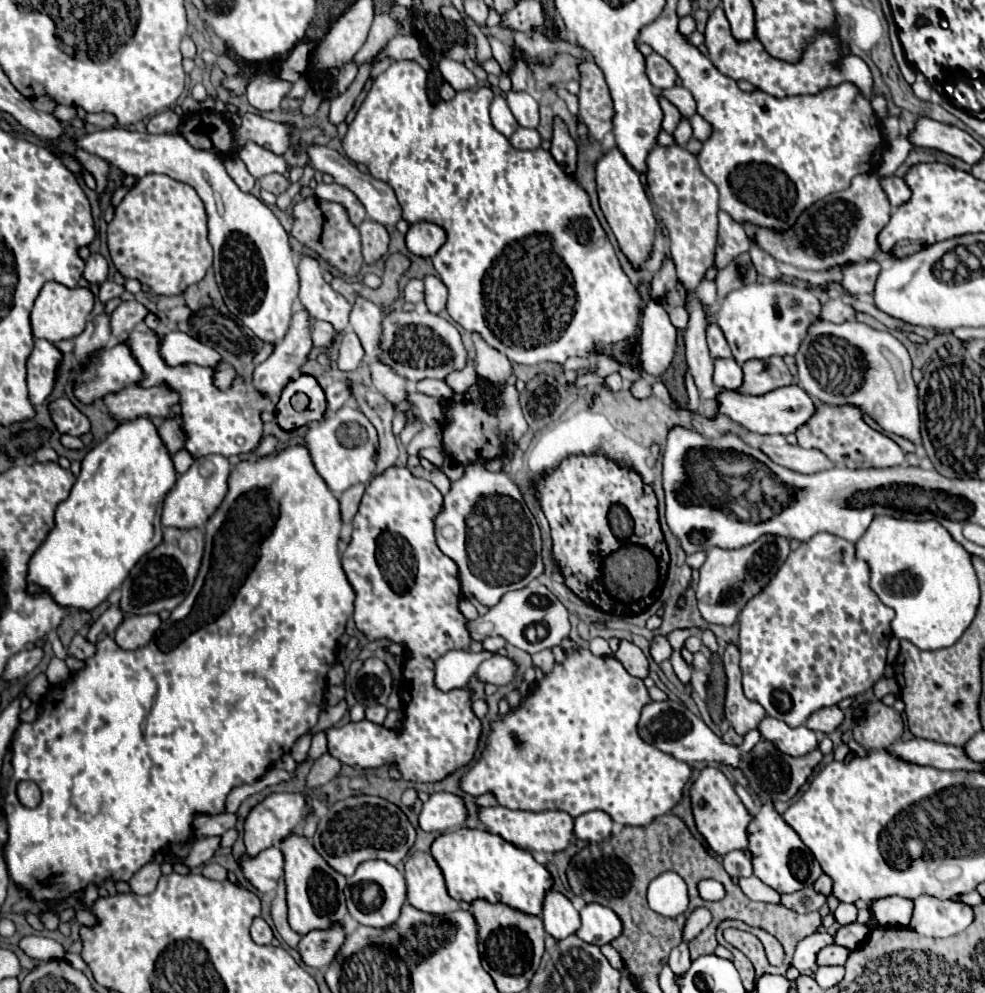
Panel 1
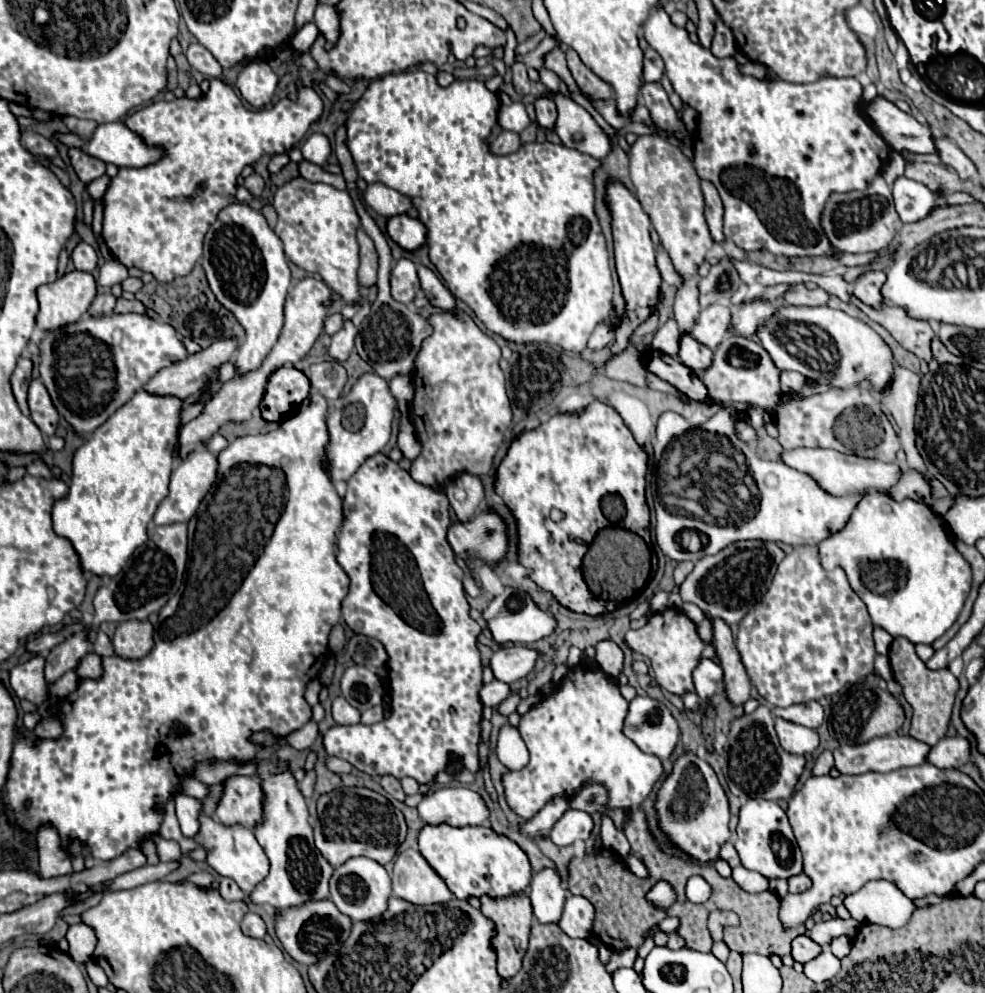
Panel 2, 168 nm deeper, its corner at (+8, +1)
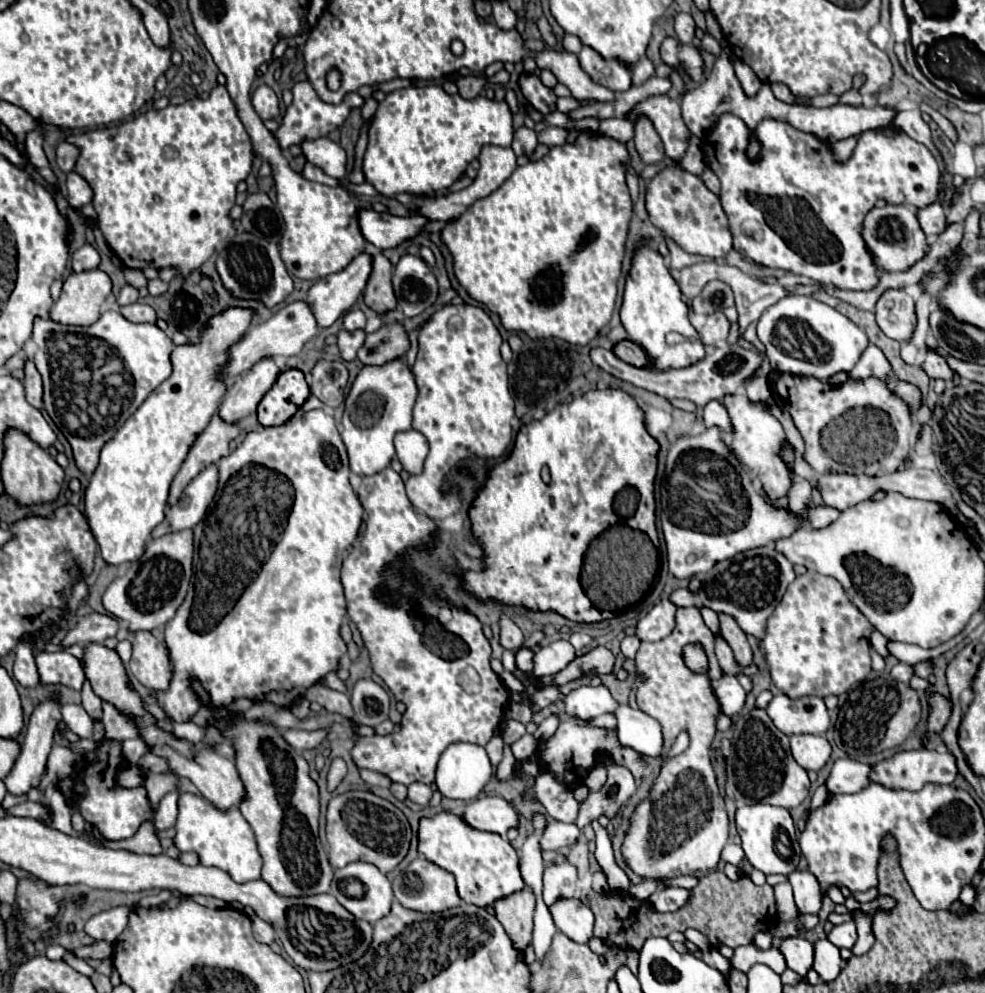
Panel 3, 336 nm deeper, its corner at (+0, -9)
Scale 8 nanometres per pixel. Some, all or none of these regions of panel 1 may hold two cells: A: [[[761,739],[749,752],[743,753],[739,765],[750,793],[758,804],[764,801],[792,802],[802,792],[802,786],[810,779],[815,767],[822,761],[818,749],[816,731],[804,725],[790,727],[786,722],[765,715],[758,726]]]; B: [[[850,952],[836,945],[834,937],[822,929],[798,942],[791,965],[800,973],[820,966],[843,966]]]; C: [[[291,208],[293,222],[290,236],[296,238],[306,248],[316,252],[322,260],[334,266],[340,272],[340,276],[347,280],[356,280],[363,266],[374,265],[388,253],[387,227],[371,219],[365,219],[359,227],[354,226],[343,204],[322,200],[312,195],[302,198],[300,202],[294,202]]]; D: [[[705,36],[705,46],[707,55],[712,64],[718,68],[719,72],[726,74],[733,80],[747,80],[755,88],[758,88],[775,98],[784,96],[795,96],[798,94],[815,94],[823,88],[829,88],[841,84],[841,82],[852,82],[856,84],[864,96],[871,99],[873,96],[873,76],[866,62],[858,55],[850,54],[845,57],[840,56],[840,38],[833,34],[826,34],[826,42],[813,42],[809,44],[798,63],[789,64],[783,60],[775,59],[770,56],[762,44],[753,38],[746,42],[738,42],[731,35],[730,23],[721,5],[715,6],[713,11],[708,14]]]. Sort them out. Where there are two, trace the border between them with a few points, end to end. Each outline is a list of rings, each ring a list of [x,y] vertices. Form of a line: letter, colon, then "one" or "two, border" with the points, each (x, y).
A: two, border (761, 737), (763, 736), (771, 741), (781, 751), (789, 755), (804, 755), (817, 747)
B: two, border (834, 944), (831, 943), (822, 947), (815, 954), (817, 966)
C: two, border (358, 227), (360, 246), (365, 265)
D: one

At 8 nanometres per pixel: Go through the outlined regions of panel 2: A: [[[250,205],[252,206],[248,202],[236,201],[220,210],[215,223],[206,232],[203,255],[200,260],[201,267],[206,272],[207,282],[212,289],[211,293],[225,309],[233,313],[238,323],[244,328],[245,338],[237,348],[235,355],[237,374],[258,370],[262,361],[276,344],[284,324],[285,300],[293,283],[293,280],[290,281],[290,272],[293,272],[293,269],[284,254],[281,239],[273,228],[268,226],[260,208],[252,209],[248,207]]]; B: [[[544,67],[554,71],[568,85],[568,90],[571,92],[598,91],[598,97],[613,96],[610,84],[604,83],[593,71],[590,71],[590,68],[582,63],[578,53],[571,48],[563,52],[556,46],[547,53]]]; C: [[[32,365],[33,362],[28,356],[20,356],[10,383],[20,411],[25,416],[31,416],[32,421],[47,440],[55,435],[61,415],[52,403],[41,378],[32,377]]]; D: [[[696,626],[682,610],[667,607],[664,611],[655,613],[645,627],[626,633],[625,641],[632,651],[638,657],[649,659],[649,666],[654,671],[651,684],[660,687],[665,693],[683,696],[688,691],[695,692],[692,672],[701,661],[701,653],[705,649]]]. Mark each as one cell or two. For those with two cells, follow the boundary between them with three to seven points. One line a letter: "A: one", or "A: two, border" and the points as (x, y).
A: one
B: two, border (565, 52), (566, 66), (576, 86), (581, 91)
C: two, border (32, 377), (26, 391), (26, 402), (31, 415)
D: one

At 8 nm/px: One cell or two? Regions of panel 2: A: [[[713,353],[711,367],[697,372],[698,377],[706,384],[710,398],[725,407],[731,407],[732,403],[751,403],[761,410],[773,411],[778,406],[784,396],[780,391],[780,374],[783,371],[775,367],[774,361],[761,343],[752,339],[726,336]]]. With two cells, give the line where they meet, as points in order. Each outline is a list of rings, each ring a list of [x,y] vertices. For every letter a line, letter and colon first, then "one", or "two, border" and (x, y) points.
A: one

